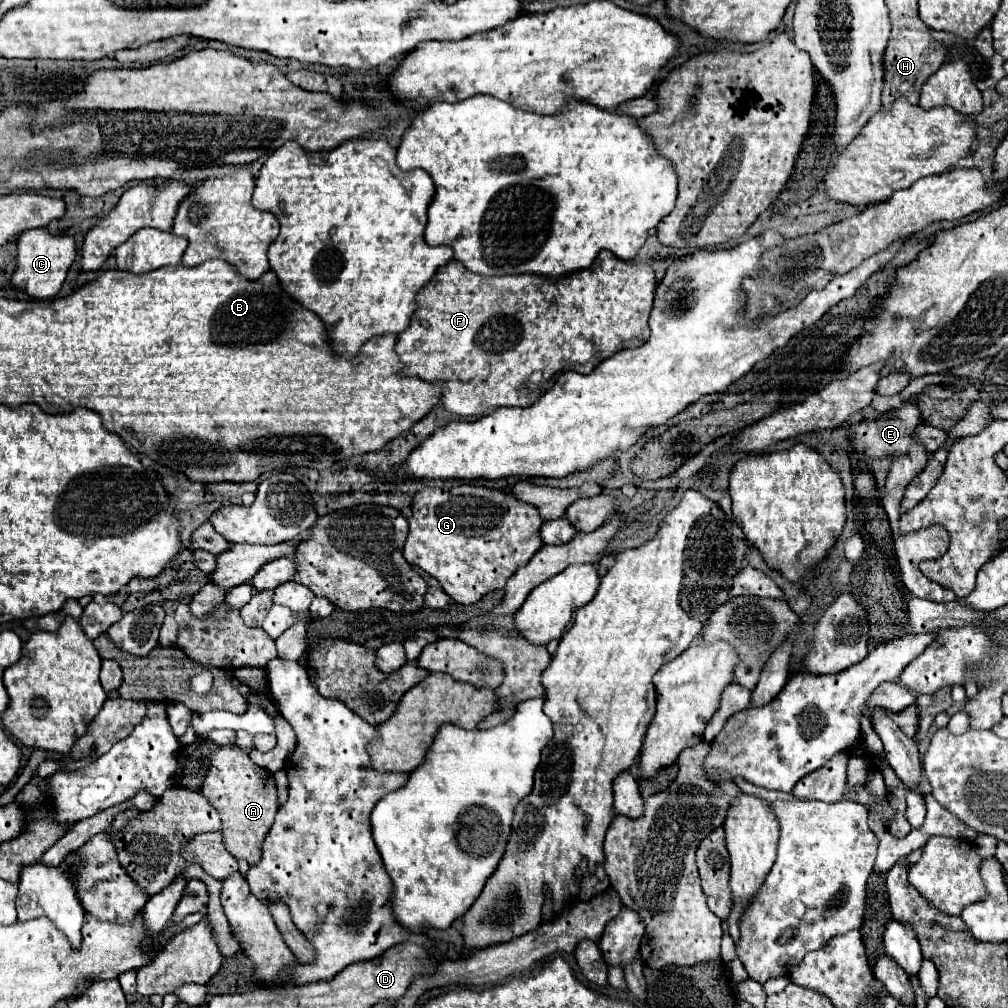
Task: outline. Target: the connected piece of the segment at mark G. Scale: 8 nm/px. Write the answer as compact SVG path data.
M454 485L454 487L424 487L416 493L412 503L412 517L408 519L410 533L404 543L404 557L410 565L418 565L422 571L436 577L442 589L462 605L478 603L486 593L504 589L506 581L544 545L540 539L542 517L534 505L526 505L504 491L494 491L478 485Z

